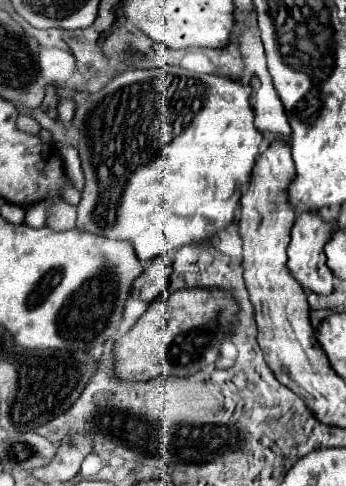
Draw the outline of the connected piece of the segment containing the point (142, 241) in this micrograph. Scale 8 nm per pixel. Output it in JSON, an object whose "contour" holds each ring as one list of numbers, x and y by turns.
{"contour":[[180,66,154,68,154,70,126,70,118,74,116,78,112,78,100,90,100,94,90,96,90,102,84,102,82,106,78,106,72,120,78,130,84,128,84,136,86,136,84,144,82,142,78,144,82,170,84,170,84,190,82,190,82,200,78,204,76,228,82,232,96,234,96,236,130,242,140,262,154,260,156,256,174,252,186,244,206,242,214,232,226,228,234,220,236,204,240,202,242,188,250,182,250,172,252,172,254,160,260,154,260,144,262,144,262,134,254,128,254,110,250,106,250,94,252,94,250,84,242,84,238,80,216,76,216,74,196,74]]}

